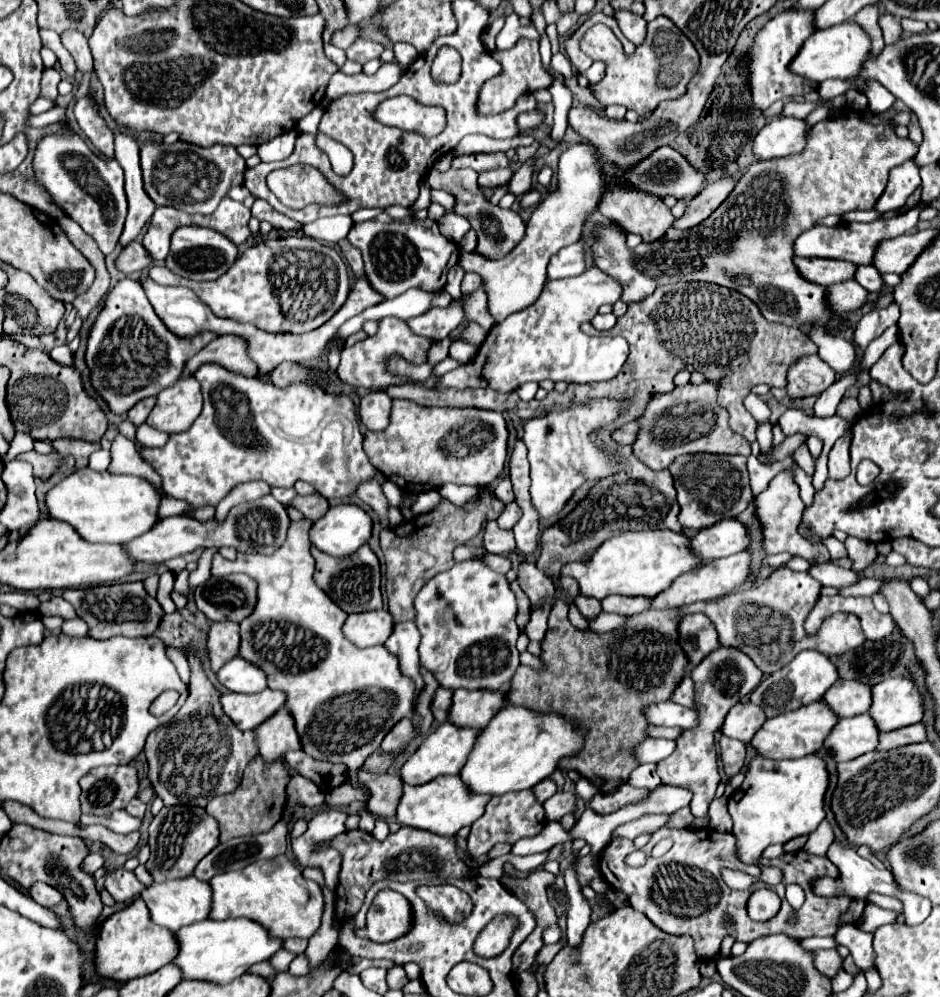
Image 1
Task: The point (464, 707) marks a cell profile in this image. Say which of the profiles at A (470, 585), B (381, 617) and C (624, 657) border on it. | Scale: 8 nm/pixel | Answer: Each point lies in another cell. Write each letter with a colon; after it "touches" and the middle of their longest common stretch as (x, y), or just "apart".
A: touches (481, 688)
B: apart
C: touches (506, 694)

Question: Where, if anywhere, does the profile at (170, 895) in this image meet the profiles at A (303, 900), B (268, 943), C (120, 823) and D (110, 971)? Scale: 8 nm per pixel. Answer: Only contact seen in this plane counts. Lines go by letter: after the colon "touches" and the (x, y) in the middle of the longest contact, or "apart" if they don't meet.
A: touches (211, 898)
B: touches (192, 923)
C: apart
D: touches (152, 919)

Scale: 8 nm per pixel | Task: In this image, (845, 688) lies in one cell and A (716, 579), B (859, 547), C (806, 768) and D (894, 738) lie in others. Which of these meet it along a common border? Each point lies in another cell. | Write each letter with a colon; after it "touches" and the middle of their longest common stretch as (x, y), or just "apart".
A: apart
B: apart
C: apart
D: apart

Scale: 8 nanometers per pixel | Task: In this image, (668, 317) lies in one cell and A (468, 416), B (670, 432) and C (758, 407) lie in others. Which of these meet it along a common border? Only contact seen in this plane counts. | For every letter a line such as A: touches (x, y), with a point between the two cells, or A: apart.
A: touches (448, 406)
B: touches (728, 412)
C: touches (748, 410)

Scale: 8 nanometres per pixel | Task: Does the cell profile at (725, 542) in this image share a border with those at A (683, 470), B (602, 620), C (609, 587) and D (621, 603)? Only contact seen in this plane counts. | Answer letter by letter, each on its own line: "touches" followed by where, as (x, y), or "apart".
A: touches (718, 522)
B: apart
C: touches (695, 552)
D: apart

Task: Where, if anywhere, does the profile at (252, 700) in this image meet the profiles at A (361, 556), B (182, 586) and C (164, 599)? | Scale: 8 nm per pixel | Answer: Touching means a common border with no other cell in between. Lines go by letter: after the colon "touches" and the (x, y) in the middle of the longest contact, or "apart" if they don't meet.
A: apart
B: apart
C: apart

